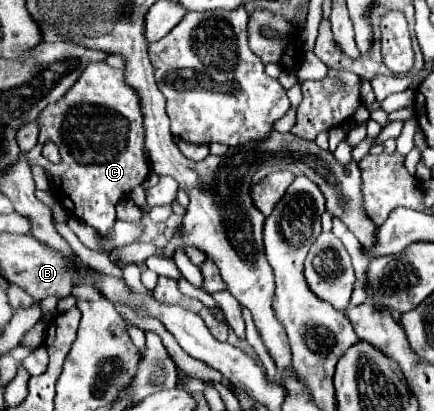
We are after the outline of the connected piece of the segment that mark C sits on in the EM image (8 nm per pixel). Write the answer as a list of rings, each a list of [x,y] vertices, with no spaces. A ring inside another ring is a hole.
[[[102,61],[90,63],[78,81],[56,101],[50,103],[40,115],[38,115],[38,125],[40,125],[40,135],[38,135],[38,145],[26,153],[24,157],[28,163],[44,167],[54,183],[52,183],[52,195],[58,199],[58,203],[70,211],[74,217],[80,221],[88,223],[102,235],[110,235],[114,221],[116,221],[116,203],[124,197],[130,195],[132,187],[144,183],[144,179],[150,173],[146,151],[144,151],[144,135],[142,135],[142,115],[138,109],[138,95],[134,89],[126,87],[122,79],[122,71],[114,71]],[[46,141],[54,141],[60,149],[62,161],[58,165],[52,165],[48,159],[42,157],[42,145]]]

